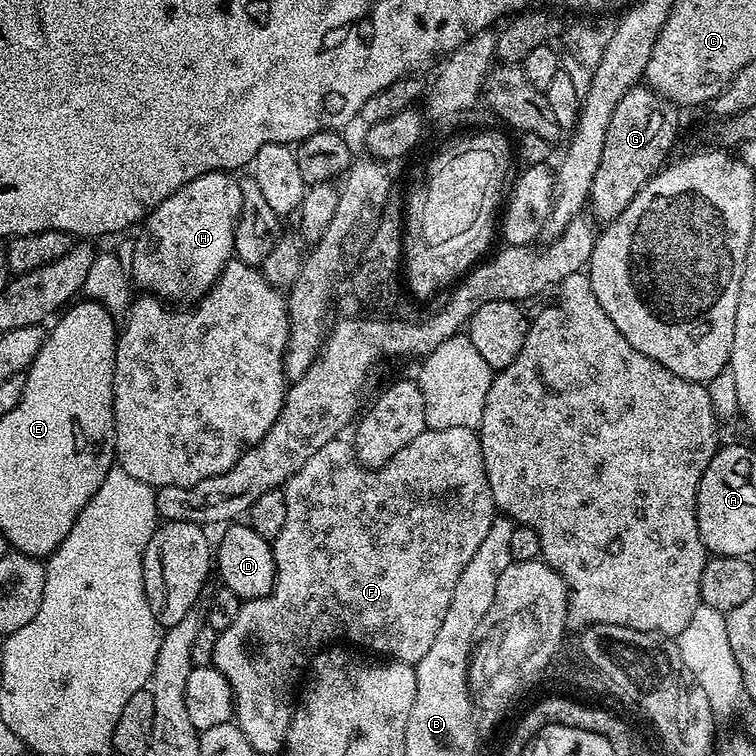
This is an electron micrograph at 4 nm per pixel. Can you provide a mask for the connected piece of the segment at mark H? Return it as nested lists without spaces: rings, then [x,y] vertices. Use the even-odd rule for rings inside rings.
[[[231,171],[207,172],[186,182],[158,205],[139,229],[140,237],[132,248],[132,264],[130,260],[135,287],[172,306],[195,305],[233,259],[234,230],[243,209],[244,192]]]

